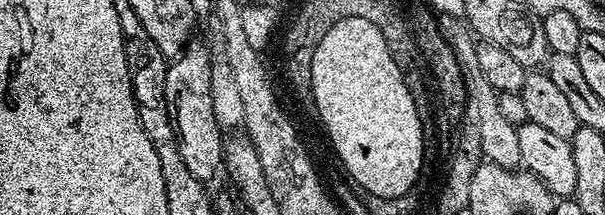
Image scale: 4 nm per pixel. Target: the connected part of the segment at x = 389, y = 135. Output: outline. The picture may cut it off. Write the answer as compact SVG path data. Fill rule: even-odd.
M364 18L337 20L337 24L333 24L333 28L329 28L329 32L325 32L325 36L327 37L327 118L321 123L322 133L325 138L327 134L332 148L335 149L336 156L339 157L340 164L347 169L345 170L346 177L353 177L357 180L359 190L363 194L372 194L383 198L396 198L402 194L408 194L415 186L425 167L423 160L423 125L419 119L417 108L413 104L413 96L409 92L397 64L394 63L391 49L385 44L385 36L381 36L377 24L373 24Z

